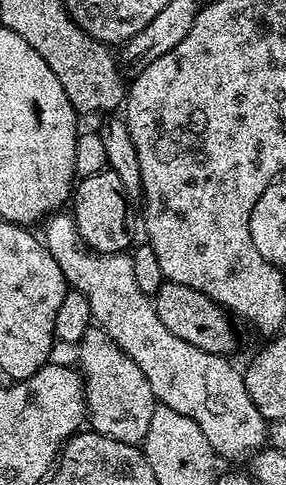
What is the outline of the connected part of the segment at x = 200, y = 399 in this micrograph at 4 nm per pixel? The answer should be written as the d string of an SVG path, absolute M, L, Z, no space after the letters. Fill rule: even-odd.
M63 215L47 217L42 225L42 241L57 258L57 266L61 266L68 285L85 294L92 321L137 362L156 401L197 422L212 450L228 461L238 456L250 457L264 447L269 440L269 424L253 406L253 398L245 390L243 372L235 369L227 356L197 350L197 346L189 346L189 342L171 333L157 318L152 297L137 286L132 257L127 252L105 254L92 250L80 236L74 215Z

